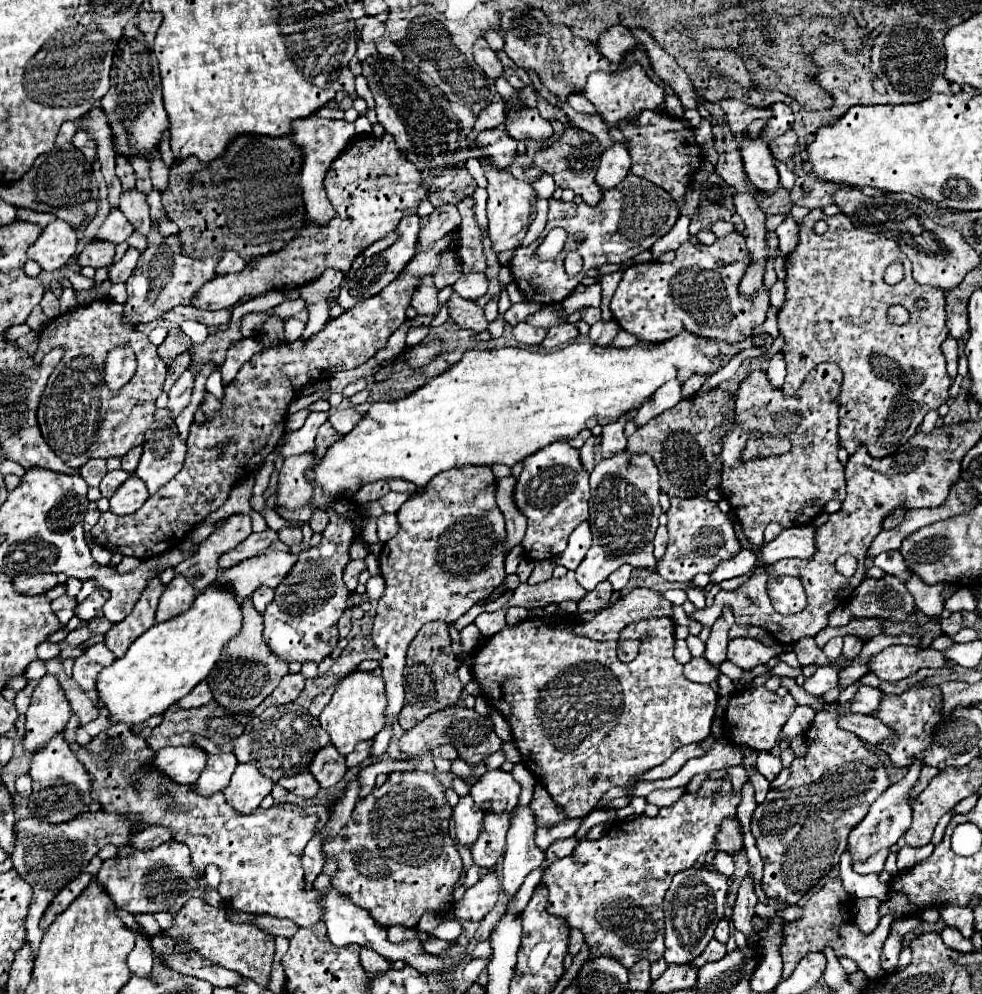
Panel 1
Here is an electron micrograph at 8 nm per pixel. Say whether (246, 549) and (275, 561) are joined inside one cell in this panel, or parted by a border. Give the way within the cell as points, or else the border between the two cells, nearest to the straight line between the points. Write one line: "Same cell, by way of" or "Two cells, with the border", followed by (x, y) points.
Two cells, with the border (220, 572), (234, 568), (237, 564), (243, 563), (245, 560), (254, 558), (270, 549)

